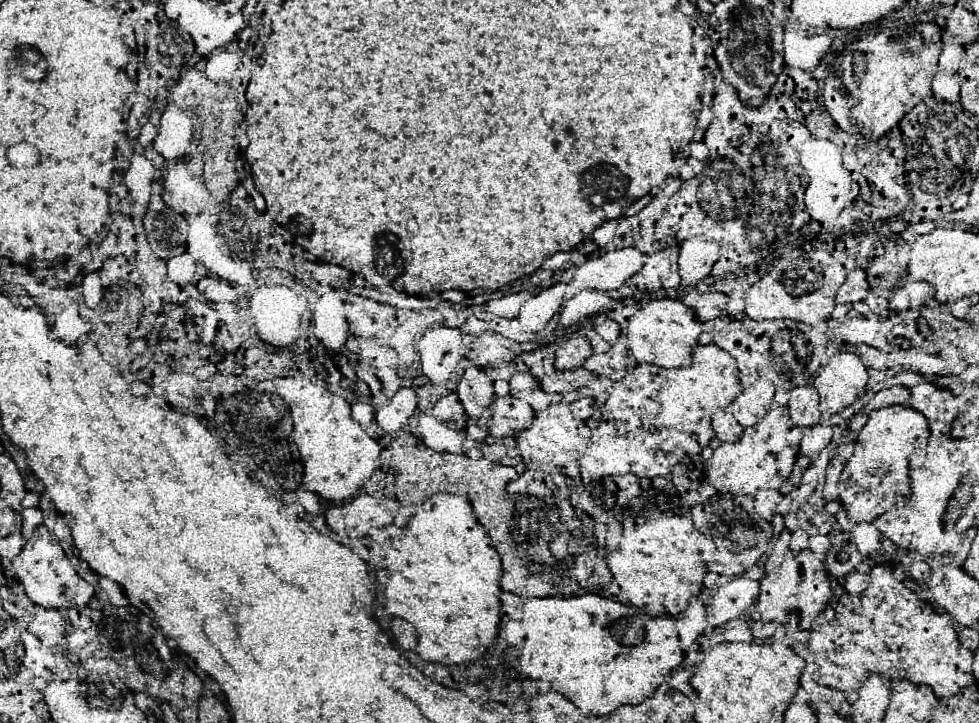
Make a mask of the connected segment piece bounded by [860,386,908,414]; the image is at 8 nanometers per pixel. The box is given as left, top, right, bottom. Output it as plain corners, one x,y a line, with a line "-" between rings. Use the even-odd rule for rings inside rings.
892,386
892,388
882,388
882,390
878,390
860,412
862,412
862,414
868,414
870,410
876,410
876,408
902,406
902,404
904,404
904,406
908,404
908,390
902,388
902,386

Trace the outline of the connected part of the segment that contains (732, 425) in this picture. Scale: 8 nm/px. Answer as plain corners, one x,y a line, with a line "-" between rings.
718,410
716,414
712,414
712,432
724,442
732,442
742,432
742,426
730,416
730,412

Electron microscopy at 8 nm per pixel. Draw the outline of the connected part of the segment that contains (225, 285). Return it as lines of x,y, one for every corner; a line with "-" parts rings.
204,274
198,280
198,286
210,300
230,300
234,296
232,284
218,276
212,276
212,274

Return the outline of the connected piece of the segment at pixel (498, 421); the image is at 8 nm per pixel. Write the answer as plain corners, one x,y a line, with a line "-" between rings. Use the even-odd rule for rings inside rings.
510,394
504,396
494,396
492,406
490,406
490,436
500,438
508,436
510,432
522,428
528,420
532,418
530,406
526,402
516,400

